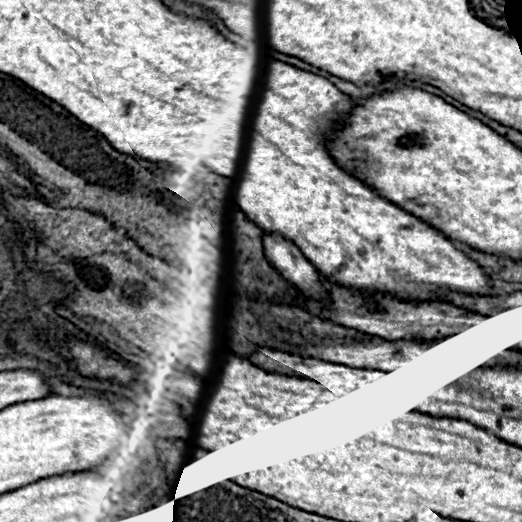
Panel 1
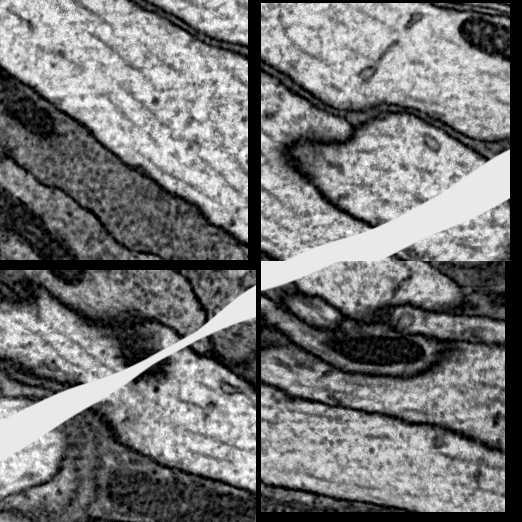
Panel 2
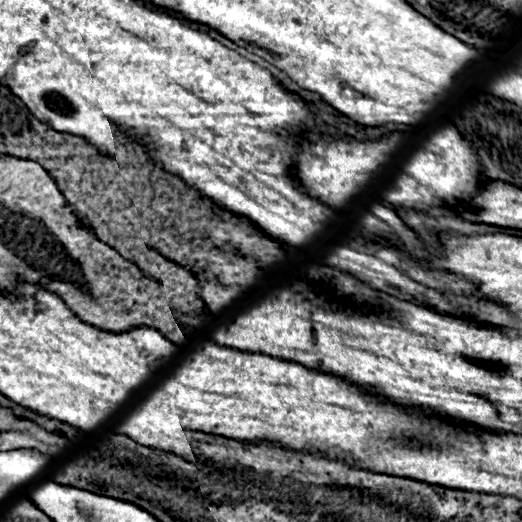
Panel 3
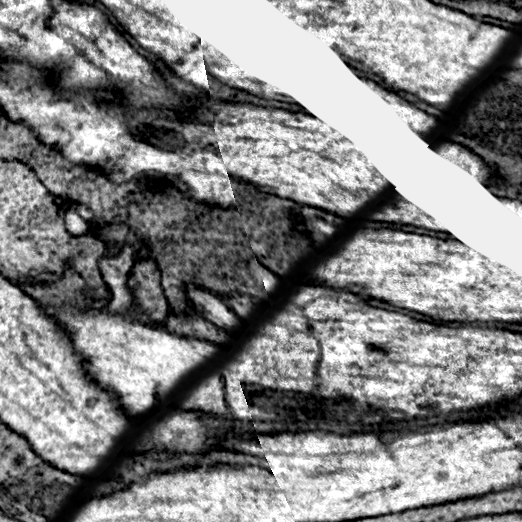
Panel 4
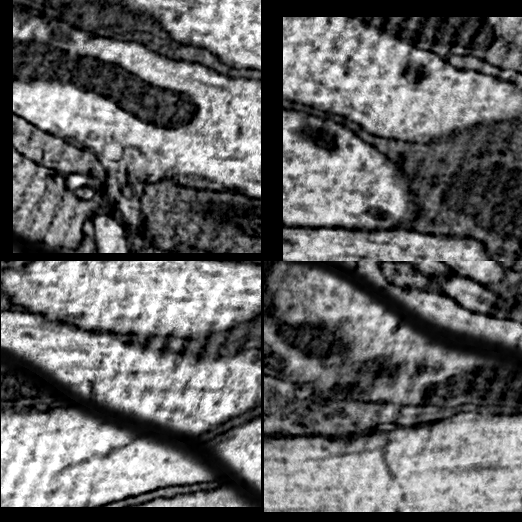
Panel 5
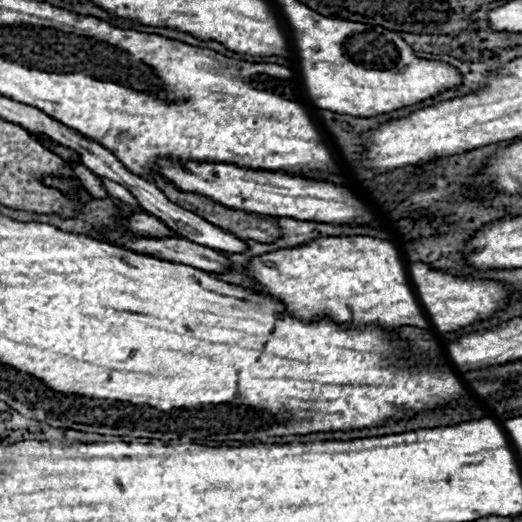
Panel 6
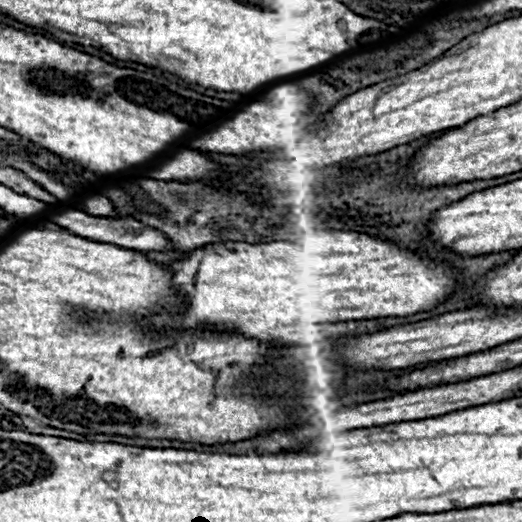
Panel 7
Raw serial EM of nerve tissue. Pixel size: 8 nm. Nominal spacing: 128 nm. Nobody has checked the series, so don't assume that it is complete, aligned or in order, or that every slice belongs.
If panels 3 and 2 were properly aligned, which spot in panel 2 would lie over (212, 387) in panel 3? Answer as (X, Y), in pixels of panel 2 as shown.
(236, 441)

